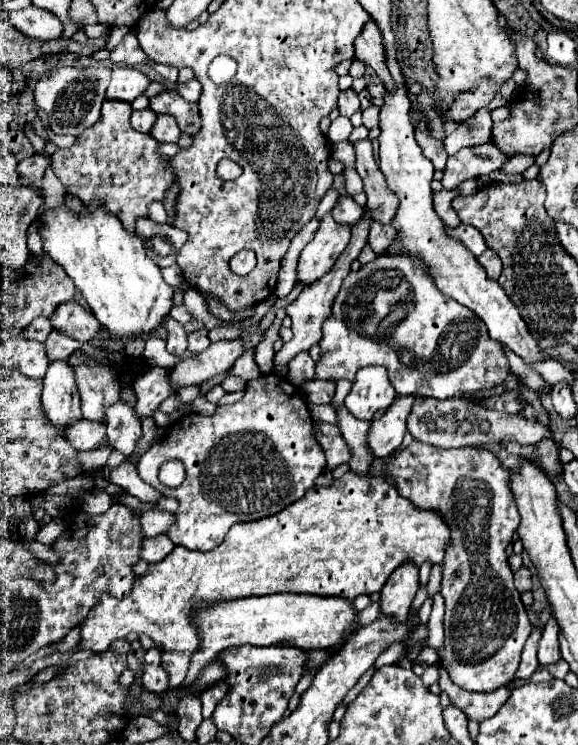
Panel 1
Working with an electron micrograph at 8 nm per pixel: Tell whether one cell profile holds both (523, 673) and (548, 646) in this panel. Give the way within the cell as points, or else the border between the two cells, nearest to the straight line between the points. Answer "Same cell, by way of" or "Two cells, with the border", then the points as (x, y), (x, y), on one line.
Two cells, with the border (540, 667), (536, 653), (538, 652), (540, 637), (542, 636), (542, 629)

